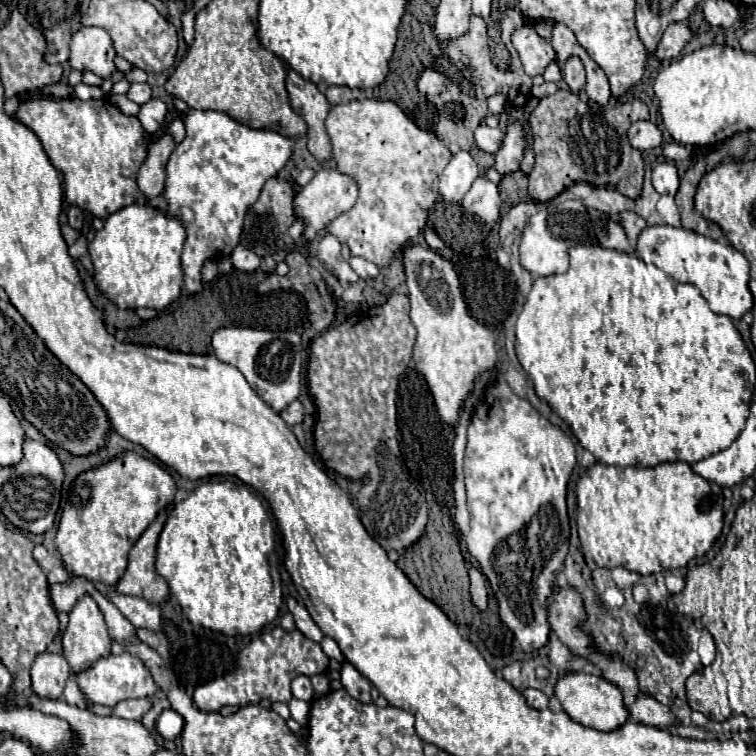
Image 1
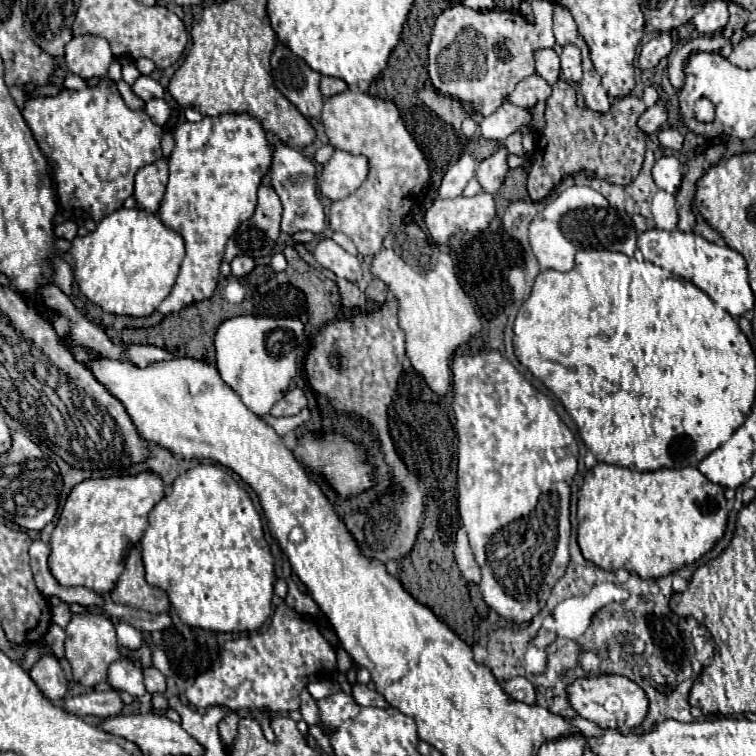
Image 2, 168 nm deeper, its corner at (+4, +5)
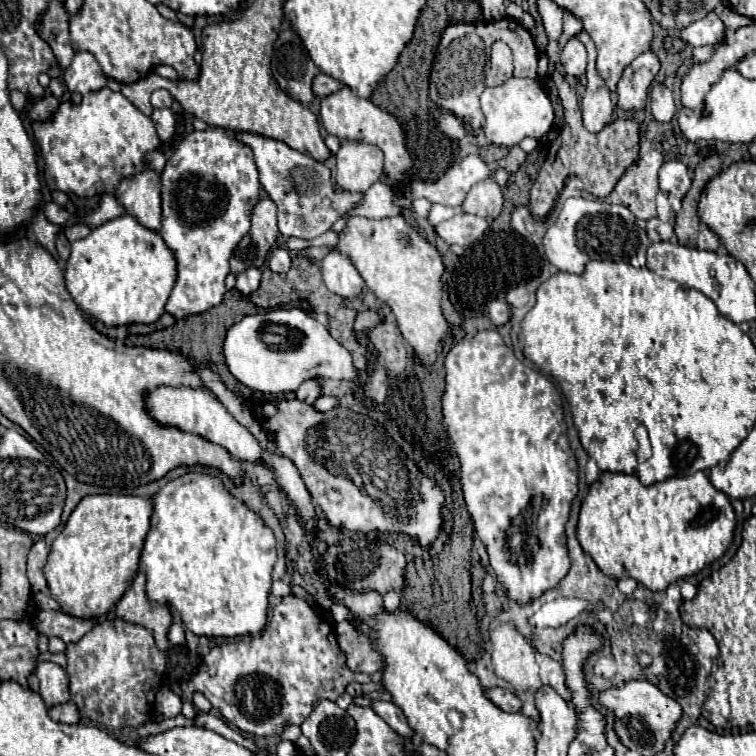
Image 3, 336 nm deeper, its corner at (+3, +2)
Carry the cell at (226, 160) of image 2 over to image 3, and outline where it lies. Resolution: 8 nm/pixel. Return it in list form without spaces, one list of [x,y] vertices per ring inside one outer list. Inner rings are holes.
[[[226,128],[194,130],[182,138],[174,154],[170,156],[162,180],[162,228],[160,236],[166,246],[174,252],[178,262],[176,286],[166,302],[166,312],[174,318],[186,318],[190,314],[200,314],[222,302],[226,292],[224,278],[230,272],[228,260],[236,244],[250,230],[252,208],[260,196],[260,178],[252,158],[252,148],[238,142],[236,134]]]

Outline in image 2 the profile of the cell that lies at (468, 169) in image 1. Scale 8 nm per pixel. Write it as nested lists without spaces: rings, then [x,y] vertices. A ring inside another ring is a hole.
[[[465,153],[453,167],[449,167],[443,175],[443,181],[439,185],[439,197],[441,199],[453,199],[463,193],[465,185],[475,177],[477,161]]]

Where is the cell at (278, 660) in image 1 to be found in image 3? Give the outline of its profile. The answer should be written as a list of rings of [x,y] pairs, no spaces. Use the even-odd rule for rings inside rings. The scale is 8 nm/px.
[[[286,596],[274,608],[272,620],[264,631],[214,646],[204,656],[192,682],[196,692],[204,694],[238,730],[254,736],[272,736],[284,730],[284,722],[302,724],[312,712],[314,700],[336,700],[344,694],[346,684],[368,684],[371,677],[350,672],[338,648],[334,628],[302,598]]]

